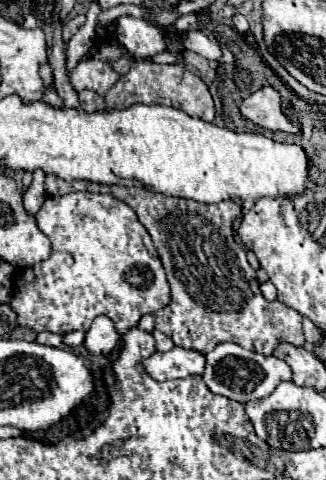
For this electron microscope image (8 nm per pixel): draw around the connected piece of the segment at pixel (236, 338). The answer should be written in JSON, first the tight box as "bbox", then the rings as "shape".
{"bbox":[82,182,304,356],"shape":[[[82,182],[84,190],[110,192],[134,208],[138,220],[152,236],[154,248],[166,270],[172,300],[154,314],[156,330],[172,338],[180,348],[194,348],[208,354],[220,342],[234,342],[246,350],[272,356],[280,342],[304,346],[302,316],[282,302],[268,302],[256,280],[256,270],[248,264],[246,252],[232,236],[232,222],[242,212],[234,200],[220,204],[200,204],[150,192],[146,188],[126,188],[116,184]]]}

